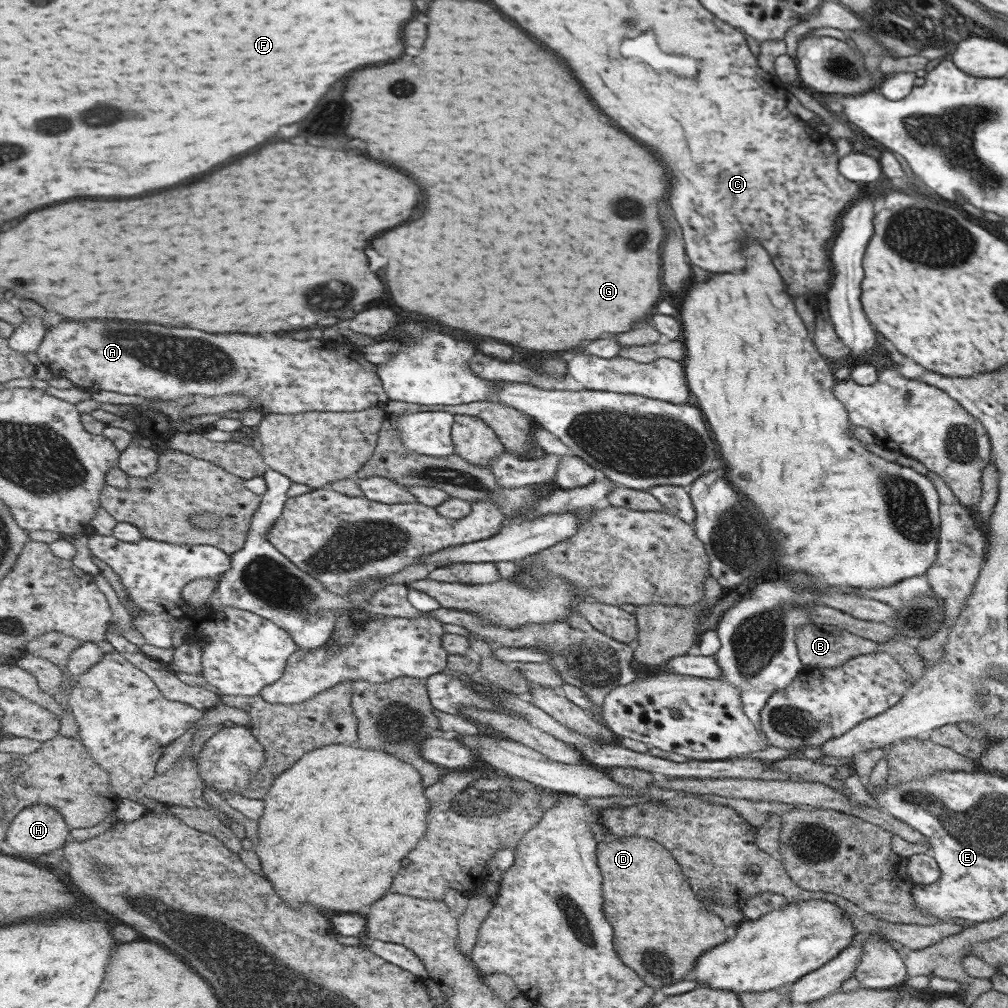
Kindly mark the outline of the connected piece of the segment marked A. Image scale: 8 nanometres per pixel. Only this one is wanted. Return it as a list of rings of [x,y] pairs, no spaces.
[[[95,320],[95,322],[63,322],[63,324],[59,324],[59,326],[55,326],[55,328],[49,328],[48,333],[46,334],[45,339],[43,339],[43,343],[39,347],[37,352],[37,356],[39,360],[47,367],[51,372],[53,372],[54,376],[63,376],[71,379],[75,385],[80,388],[84,388],[85,390],[91,390],[92,392],[98,391],[111,391],[116,393],[121,393],[124,395],[133,395],[133,396],[142,396],[144,398],[152,398],[152,400],[177,400],[183,396],[197,396],[201,399],[208,399],[213,396],[222,396],[223,398],[229,394],[246,394],[252,398],[252,402],[254,402],[251,408],[255,408],[260,413],[263,412],[264,408],[269,408],[272,410],[273,414],[299,414],[303,412],[359,412],[361,410],[369,409],[370,407],[375,407],[377,402],[385,403],[385,400],[388,400],[388,396],[385,396],[385,391],[381,390],[381,383],[379,382],[377,366],[374,363],[370,363],[367,360],[363,360],[361,356],[359,356],[359,352],[357,352],[357,346],[355,346],[355,352],[351,352],[351,348],[347,350],[347,346],[343,348],[343,346],[339,346],[339,344],[331,344],[331,342],[323,342],[323,338],[320,340],[287,340],[287,338],[275,338],[275,340],[267,340],[267,338],[259,338],[259,336],[251,336],[251,334],[207,334],[207,332],[201,332],[201,330],[193,330],[193,328],[167,328],[167,326],[159,326],[159,324],[137,324],[137,322],[121,322],[121,320]]]

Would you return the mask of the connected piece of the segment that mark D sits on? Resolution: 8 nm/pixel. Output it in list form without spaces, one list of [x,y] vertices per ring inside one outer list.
[[[608,835],[598,844],[598,867],[603,870],[603,910],[607,910],[607,922],[615,926],[615,950],[655,990],[683,980],[685,974],[690,976],[695,958],[727,938],[720,916],[705,910],[695,900],[673,858],[666,847],[641,835]]]

